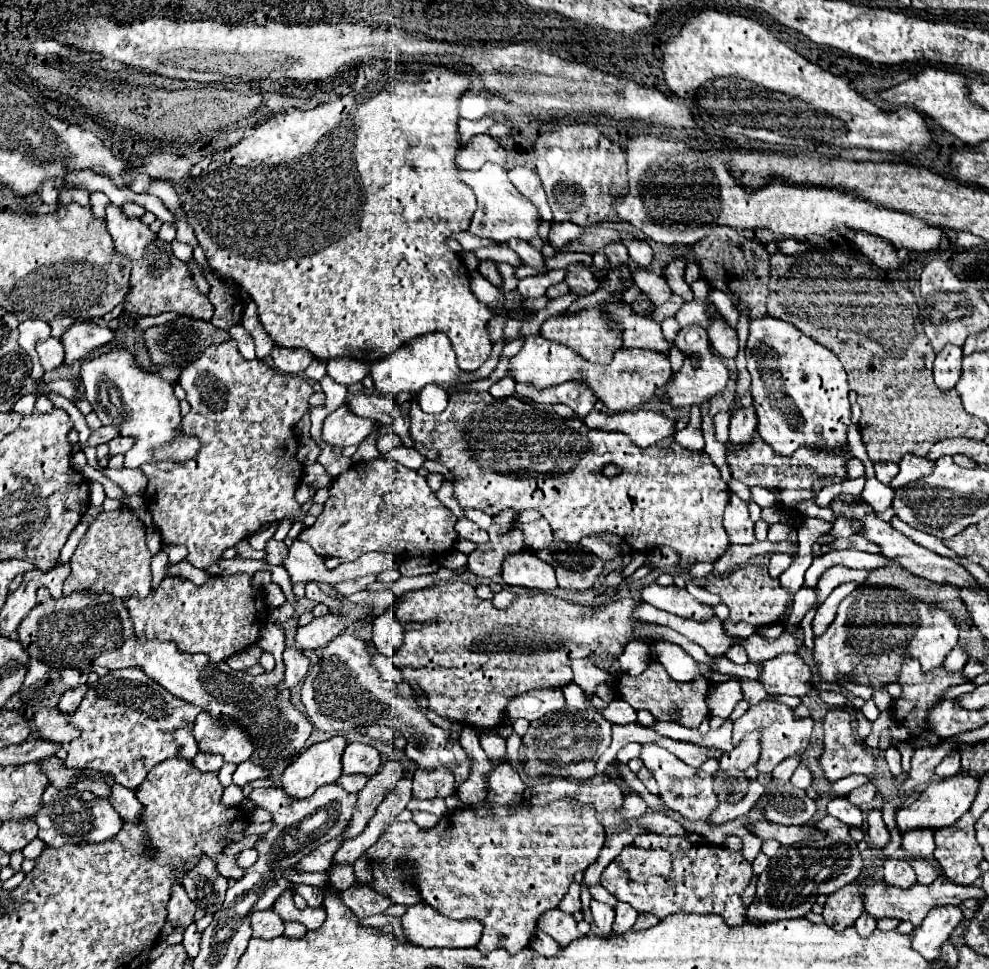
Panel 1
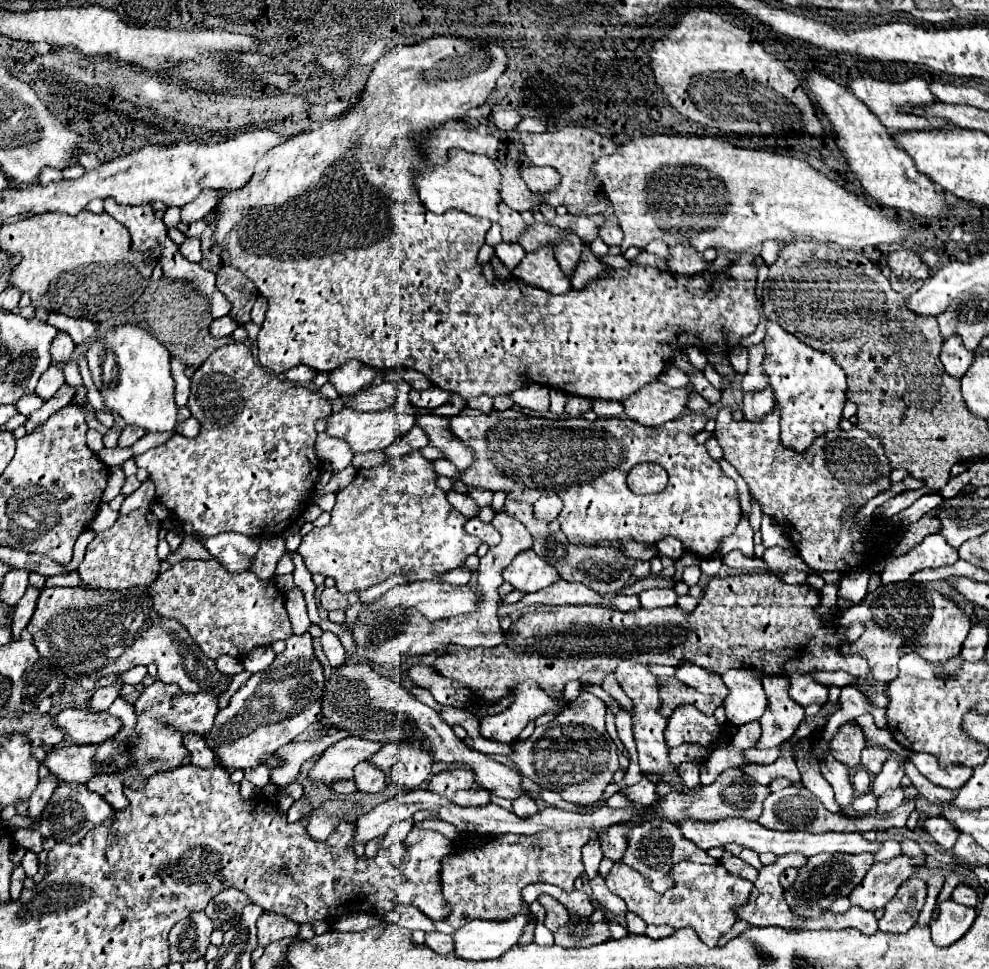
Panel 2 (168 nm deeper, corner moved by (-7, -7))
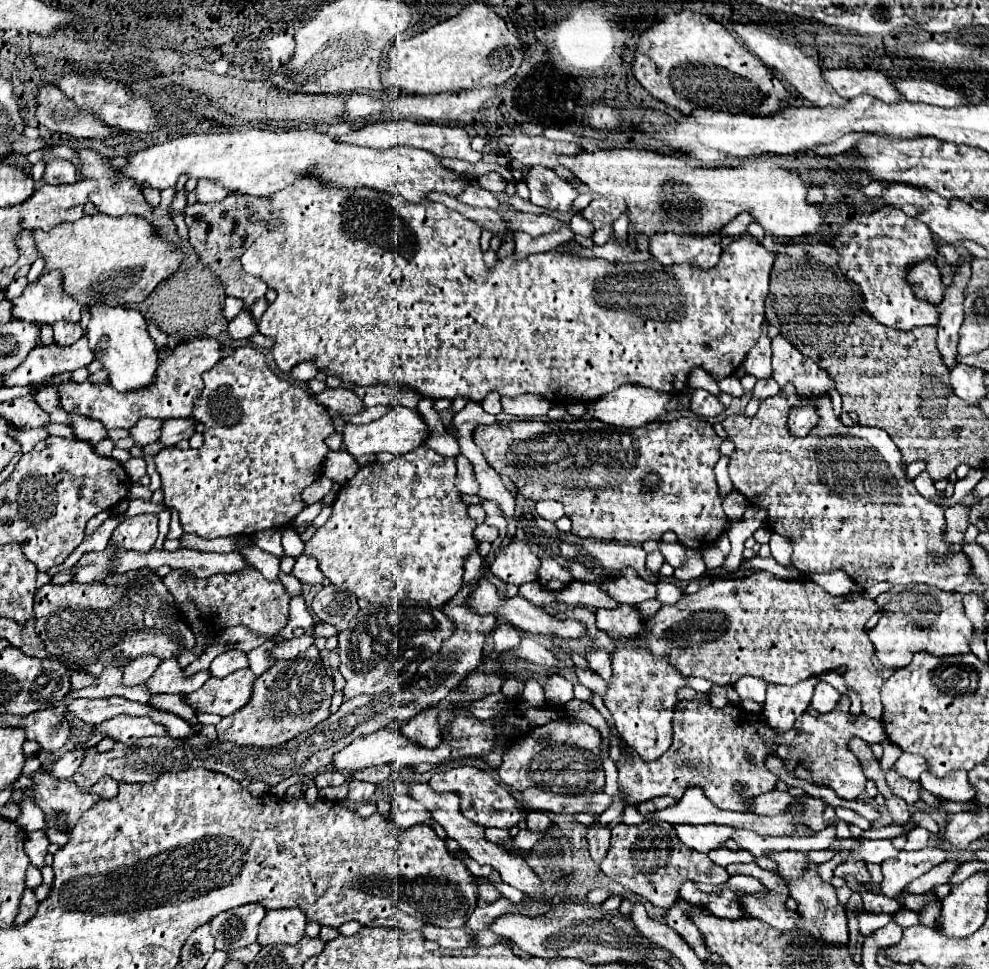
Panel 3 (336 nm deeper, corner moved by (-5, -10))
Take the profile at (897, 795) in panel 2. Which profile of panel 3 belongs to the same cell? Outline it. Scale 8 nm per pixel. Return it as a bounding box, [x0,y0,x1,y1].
[886,771,920,805]

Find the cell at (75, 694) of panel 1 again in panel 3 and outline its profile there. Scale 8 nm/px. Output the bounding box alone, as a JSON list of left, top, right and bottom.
[122,657,160,687]

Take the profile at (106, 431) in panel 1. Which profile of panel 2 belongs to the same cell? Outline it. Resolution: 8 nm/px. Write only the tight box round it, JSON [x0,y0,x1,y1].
[120,426,144,446]

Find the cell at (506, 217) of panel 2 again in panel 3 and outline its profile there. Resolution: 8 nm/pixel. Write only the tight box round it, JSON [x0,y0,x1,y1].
[458,187,500,209]

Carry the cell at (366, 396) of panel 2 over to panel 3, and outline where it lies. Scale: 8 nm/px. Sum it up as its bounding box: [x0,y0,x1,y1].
[314,387,366,415]

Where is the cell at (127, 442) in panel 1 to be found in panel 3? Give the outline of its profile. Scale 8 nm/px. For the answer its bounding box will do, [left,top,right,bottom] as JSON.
[158,419,194,447]

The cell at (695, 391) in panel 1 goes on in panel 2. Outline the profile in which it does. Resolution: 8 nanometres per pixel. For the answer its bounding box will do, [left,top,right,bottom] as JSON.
[624,382,688,426]

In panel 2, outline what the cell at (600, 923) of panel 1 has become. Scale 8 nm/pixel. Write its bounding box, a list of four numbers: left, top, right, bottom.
[590,874,626,916]

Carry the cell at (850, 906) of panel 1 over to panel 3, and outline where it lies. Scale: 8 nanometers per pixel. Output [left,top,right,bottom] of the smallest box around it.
[880,845,946,897]

